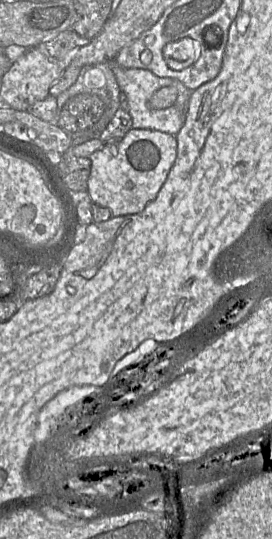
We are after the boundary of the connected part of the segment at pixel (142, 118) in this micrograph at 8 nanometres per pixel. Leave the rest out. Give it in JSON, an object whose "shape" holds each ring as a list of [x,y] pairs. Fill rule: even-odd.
{"shape":[[[115,60],[110,61],[110,67],[115,75],[121,92],[126,96],[126,110],[132,118],[132,127],[137,129],[151,129],[177,135],[186,120],[186,113],[175,105],[165,109],[151,109],[148,100],[155,91],[173,85],[172,77],[160,77],[145,68],[125,68],[118,65]]]}

